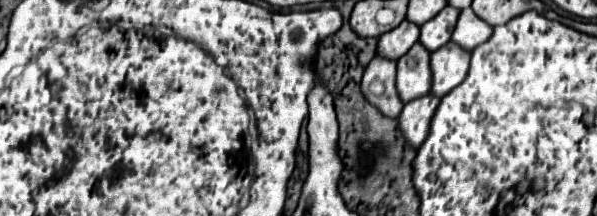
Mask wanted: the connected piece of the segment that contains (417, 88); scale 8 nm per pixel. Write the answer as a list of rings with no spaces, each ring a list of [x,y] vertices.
[[[415,43],[409,53],[397,61],[397,91],[405,103],[431,91],[433,77],[429,61],[431,51],[427,51],[421,43]]]

